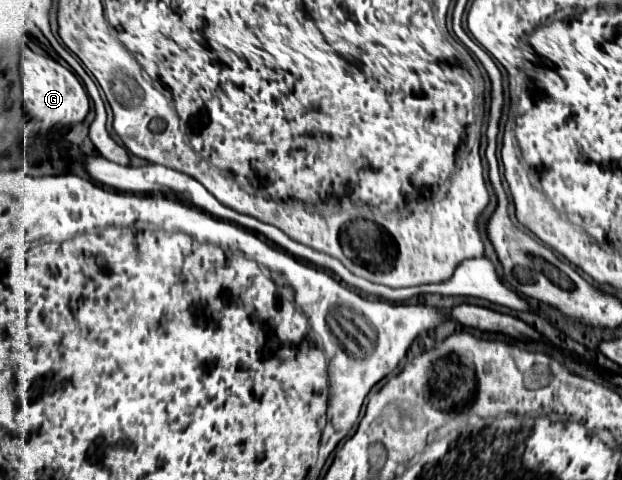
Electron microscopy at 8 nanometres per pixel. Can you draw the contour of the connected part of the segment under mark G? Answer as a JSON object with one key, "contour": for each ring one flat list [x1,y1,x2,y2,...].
{"contour":[[22,43,20,69,22,69,22,85,24,85,24,107,28,109,28,115,32,119,50,125,76,125,88,117,90,95,84,83,80,83,78,75,70,67,60,65,52,57,38,55,26,43]]}

